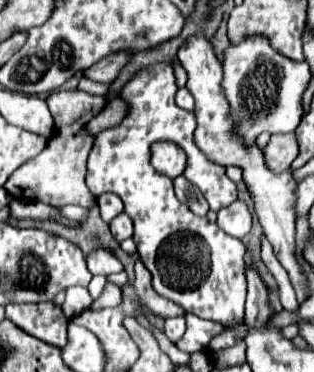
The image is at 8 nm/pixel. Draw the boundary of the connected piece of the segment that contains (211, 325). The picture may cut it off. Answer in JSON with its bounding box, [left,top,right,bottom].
[176,312,226,352]

